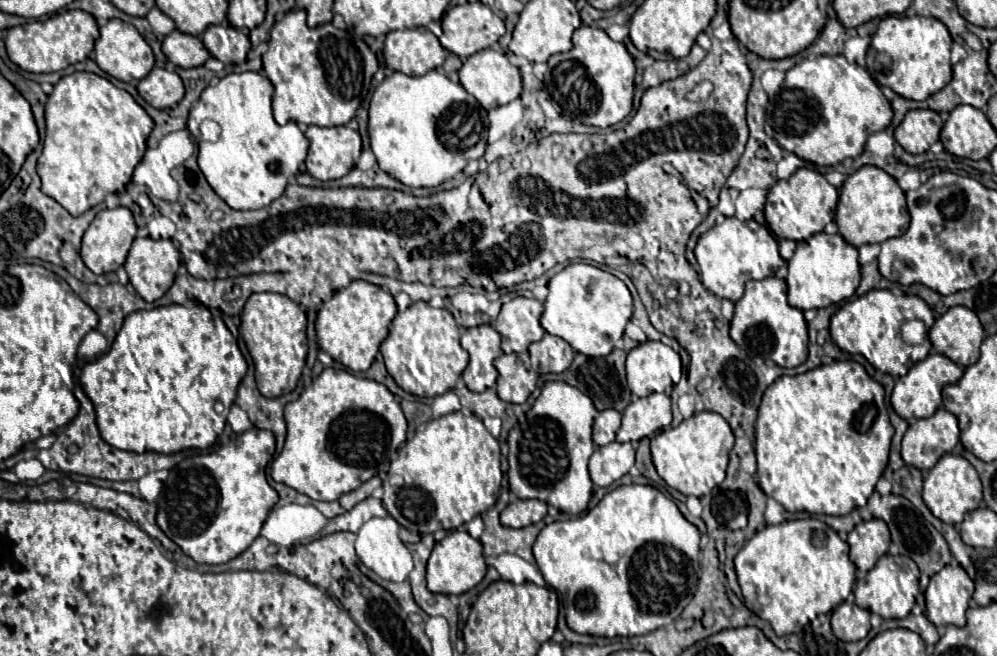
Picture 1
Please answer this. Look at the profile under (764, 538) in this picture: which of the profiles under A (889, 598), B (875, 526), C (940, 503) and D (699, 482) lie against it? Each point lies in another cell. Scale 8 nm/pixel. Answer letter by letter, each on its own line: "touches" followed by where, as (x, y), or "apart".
A: touches (853, 586)
B: touches (849, 557)
C: apart
D: apart

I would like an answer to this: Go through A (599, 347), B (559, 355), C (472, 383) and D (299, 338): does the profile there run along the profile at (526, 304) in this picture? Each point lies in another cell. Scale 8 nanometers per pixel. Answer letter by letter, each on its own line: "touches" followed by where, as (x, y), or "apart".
A: touches (539, 319)
B: touches (536, 341)
C: touches (500, 337)
D: apart

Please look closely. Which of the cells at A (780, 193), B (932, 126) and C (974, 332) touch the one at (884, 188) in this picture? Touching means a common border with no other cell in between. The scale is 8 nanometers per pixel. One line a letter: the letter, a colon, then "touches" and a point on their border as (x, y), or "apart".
A: touches (836, 205)
B: apart
C: apart

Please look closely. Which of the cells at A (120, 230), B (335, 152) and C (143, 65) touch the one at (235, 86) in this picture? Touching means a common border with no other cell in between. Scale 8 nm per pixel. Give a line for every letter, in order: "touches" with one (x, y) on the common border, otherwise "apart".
A: apart
B: touches (308, 146)
C: apart

